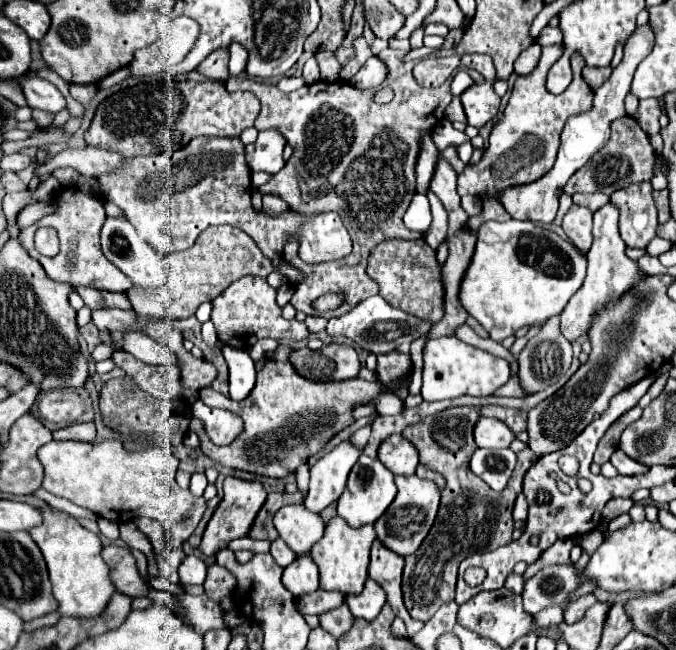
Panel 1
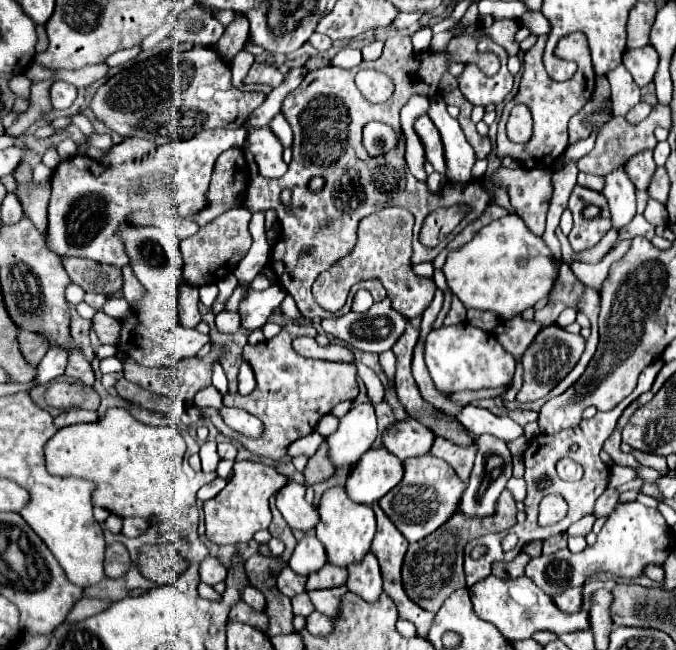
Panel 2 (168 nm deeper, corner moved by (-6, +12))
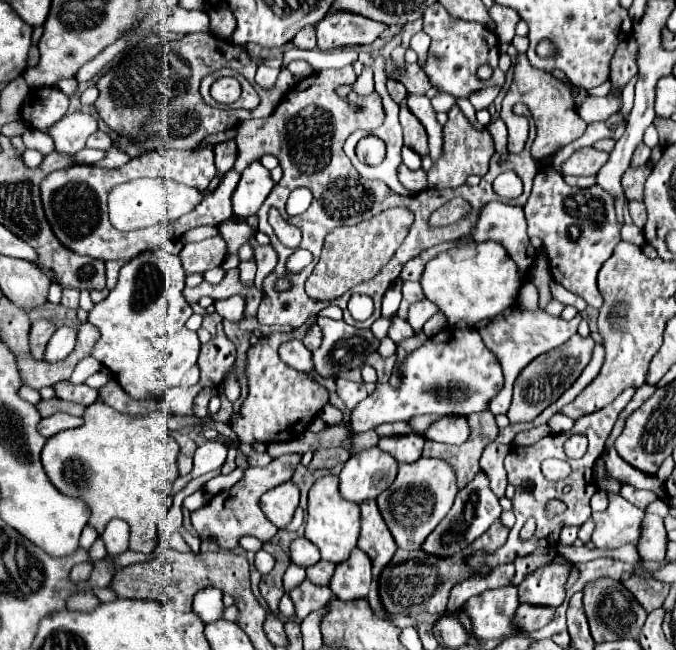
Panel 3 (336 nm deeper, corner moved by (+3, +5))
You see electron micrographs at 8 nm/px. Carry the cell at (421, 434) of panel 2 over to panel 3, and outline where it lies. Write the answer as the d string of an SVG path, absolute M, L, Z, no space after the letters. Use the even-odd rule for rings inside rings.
M410 433L410 435L392 435L392 437L382 437L378 441L378 447L386 453L390 453L398 463L414 463L422 455L424 447L424 437Z

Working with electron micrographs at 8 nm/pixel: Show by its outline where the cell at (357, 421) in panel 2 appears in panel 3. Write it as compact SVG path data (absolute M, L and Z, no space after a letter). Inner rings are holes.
M444 329L438 335L430 337L418 351L412 351L406 361L400 367L402 371L402 383L398 387L392 385L376 385L374 393L368 395L350 415L350 429L354 433L364 433L374 429L380 423L392 423L392 421L408 421L414 415L422 413L436 413L436 415L470 415L478 411L486 411L488 403L496 397L500 391L504 377L502 369L498 365L498 359L494 353L482 343L482 337L476 329Z

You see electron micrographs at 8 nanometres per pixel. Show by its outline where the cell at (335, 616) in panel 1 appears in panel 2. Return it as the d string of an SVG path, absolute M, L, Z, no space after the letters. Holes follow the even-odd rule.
M339 586L339 588L323 588L323 590L315 590L315 592L307 592L315 610L335 618L339 614L339 602L341 596L347 592L347 586Z

